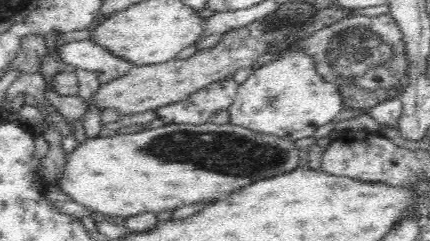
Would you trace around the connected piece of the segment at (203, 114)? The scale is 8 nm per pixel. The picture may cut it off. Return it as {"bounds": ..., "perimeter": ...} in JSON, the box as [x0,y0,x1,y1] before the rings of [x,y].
{"bounds":[154,78,239,125],"perimeter":[[[232,78],[216,80],[188,98],[154,110],[164,125],[206,124],[219,110],[228,110],[236,100],[239,84]]]}

